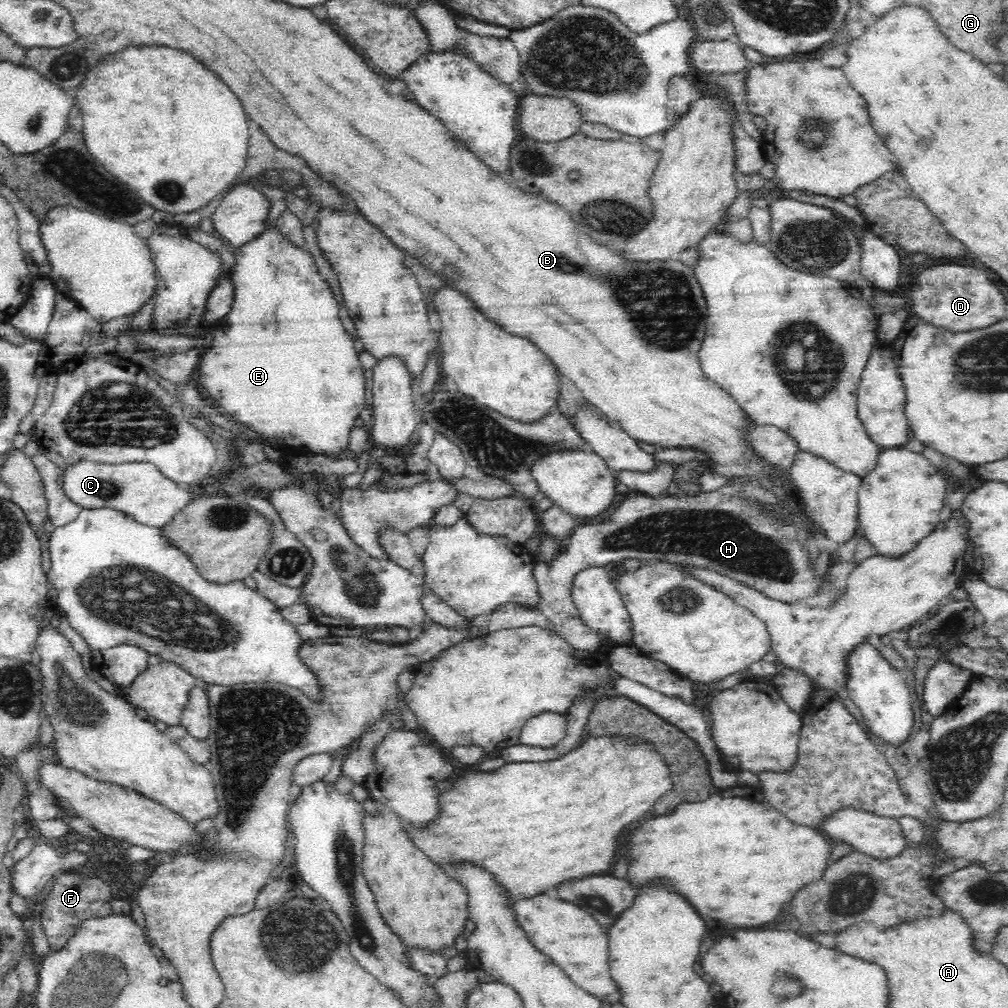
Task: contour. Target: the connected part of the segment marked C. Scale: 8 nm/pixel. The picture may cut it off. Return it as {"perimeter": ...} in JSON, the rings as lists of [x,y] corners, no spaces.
{"perimeter":[[[79,460],[59,474],[59,485],[66,498],[83,509],[111,508],[123,512],[144,526],[163,527],[193,498],[184,485],[166,478],[154,465],[143,462],[98,464]]]}

